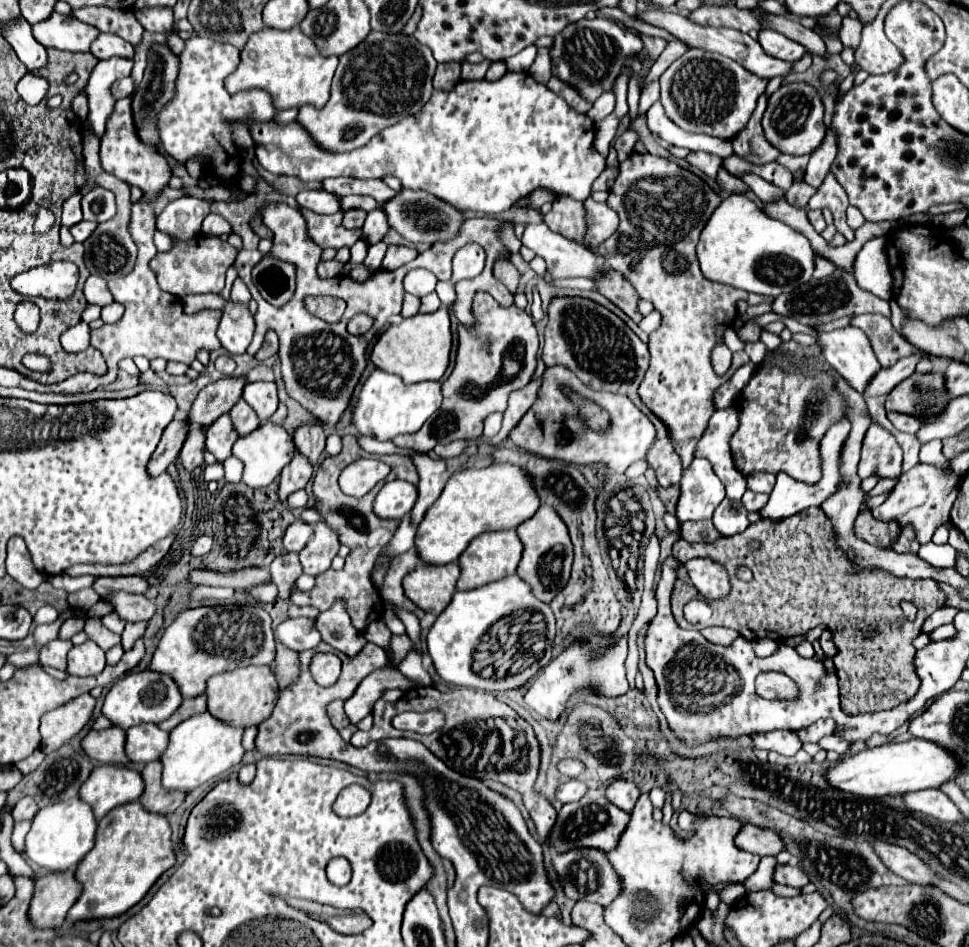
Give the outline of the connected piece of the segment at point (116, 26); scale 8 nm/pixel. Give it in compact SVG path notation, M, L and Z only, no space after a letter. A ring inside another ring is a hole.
M85 7L73 9L71 17L97 27L101 33L115 33L133 47L137 47L143 37L143 27L137 23L137 19L133 19L133 11L105 11L105 7Z

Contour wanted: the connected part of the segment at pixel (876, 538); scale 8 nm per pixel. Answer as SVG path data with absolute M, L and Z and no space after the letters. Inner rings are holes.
M865 511L857 517L855 527L857 527L857 535L861 535L861 539L875 543L881 549L891 547L899 537L897 523L881 523L881 521L873 519L873 515L869 515L869 511Z

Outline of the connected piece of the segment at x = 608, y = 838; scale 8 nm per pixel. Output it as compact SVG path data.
M589 791L581 801L567 803L561 807L557 823L553 825L547 837L547 845L557 853L567 853L571 849L581 849L581 847L611 851L621 835L621 829L625 829L627 823L629 823L629 813L609 803L601 791Z

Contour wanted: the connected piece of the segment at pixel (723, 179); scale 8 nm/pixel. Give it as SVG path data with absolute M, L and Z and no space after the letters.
M723 167L717 175L717 183L719 183L721 191L725 191L725 193L745 193L745 191L749 191L749 187L741 179L733 179L733 175L725 173Z

